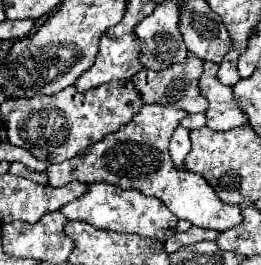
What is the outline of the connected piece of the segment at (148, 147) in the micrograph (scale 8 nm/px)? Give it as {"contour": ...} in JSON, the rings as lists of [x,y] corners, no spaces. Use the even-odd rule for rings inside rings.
{"contour":[[[146,104],[122,130],[108,134],[102,142],[94,144],[90,154],[82,154],[82,158],[72,158],[70,162],[50,164],[48,184],[50,186],[64,186],[72,180],[78,182],[108,182],[118,188],[136,188],[146,196],[154,196],[162,200],[174,216],[180,220],[188,220],[194,226],[208,228],[208,230],[228,230],[236,226],[240,216],[240,206],[224,204],[214,188],[198,174],[180,172],[174,168],[170,154],[168,154],[168,140],[172,132],[178,128],[180,120],[186,112],[174,106],[160,106],[160,104]]]}

